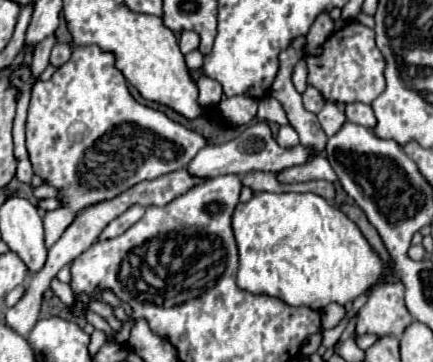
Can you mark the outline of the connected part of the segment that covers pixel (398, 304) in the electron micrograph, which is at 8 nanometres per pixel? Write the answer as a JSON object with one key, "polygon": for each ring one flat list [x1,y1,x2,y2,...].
{"polygon":[[387,281,369,293,369,301,359,309,355,321,355,335,395,335,401,337,403,331,413,323,411,313,405,309,405,287,401,281]]}

